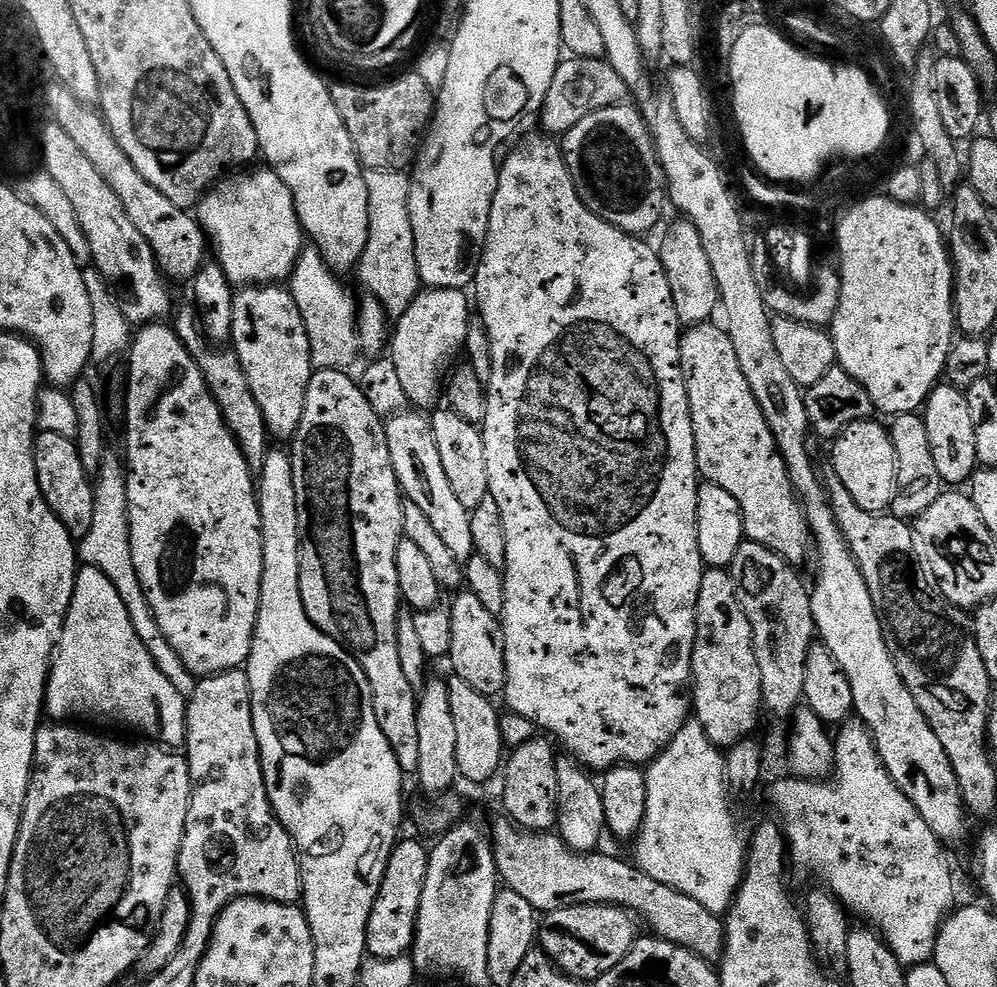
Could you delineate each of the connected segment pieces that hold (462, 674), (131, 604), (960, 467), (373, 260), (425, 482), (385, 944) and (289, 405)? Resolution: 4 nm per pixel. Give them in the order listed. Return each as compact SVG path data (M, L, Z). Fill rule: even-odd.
M469 590L461 591L450 601L454 638L450 641L447 659L452 660L452 672L462 682L474 686L482 695L496 698L503 693L506 682L506 654L504 653L504 626L499 615L482 606L481 599Z
M112 450L105 451L104 461L100 467L98 477L95 479L94 487L96 497L94 498L94 526L90 526L90 534L79 541L78 560L81 565L89 568L102 570L110 582L114 582L114 587L118 589L118 594L122 597L122 603L126 605L126 611L130 614L130 622L134 622L134 630L138 630L138 638L142 638L142 646L150 650L150 658L170 678L170 683L174 685L174 690L178 694L190 697L194 694L198 678L186 668L182 658L174 654L174 646L158 630L158 622L154 618L154 610L150 610L150 602L142 590L142 582L138 582L138 574L134 570L134 558L130 550L130 510L128 509L128 477L126 475L126 464L120 456Z
M941 382L928 395L928 403L922 409L922 415L930 437L930 451L934 453L934 463L938 465L938 474L944 479L945 485L967 485L978 471L974 446L974 417L970 415L967 395L953 384Z
M390 170L365 171L366 190L370 194L370 234L366 238L366 250L362 250L362 258L356 265L355 275L360 275L367 295L378 298L382 306L388 311L389 317L399 318L402 313L420 295L422 285L418 274L418 258L414 250L414 226L410 226L410 186L412 177L407 171L391 172Z
M407 410L386 424L386 442L390 446L390 458L394 462L396 477L400 483L401 493L414 506L422 509L422 514L434 526L434 531L442 538L442 543L458 558L458 562L466 565L474 550L474 537L470 534L470 509L458 502L454 489L446 479L446 469L442 467L442 457L438 455L438 446L434 442L432 421L427 415L416 410Z
M401 839L390 854L390 862L386 866L386 874L382 878L382 886L378 890L378 898L374 898L374 910L370 910L370 922L366 930L366 946L368 956L374 960L396 959L411 953L412 943L416 941L416 919L422 906L422 886L426 886L426 870L428 869L429 849L423 848L416 840Z
M284 286L241 287L234 298L234 330L230 348L242 362L246 382L250 382L250 390L258 406L262 406L269 437L291 441L302 422L302 410L306 410L306 390L314 371L306 322L302 322L302 314L298 314L298 302L294 302L291 291Z

